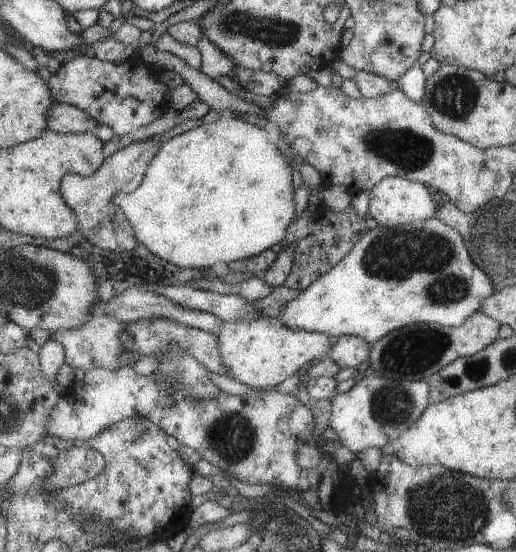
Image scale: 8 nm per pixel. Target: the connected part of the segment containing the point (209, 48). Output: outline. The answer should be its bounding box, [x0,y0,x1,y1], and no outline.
[197,35,236,79]

